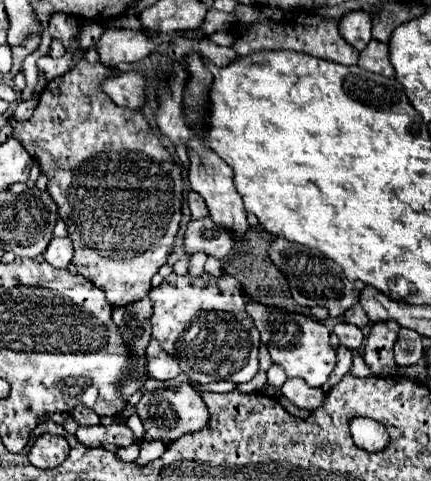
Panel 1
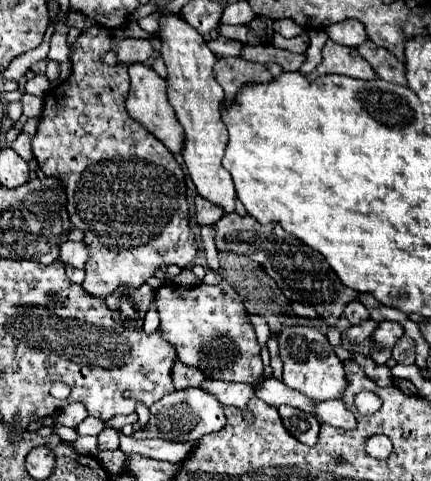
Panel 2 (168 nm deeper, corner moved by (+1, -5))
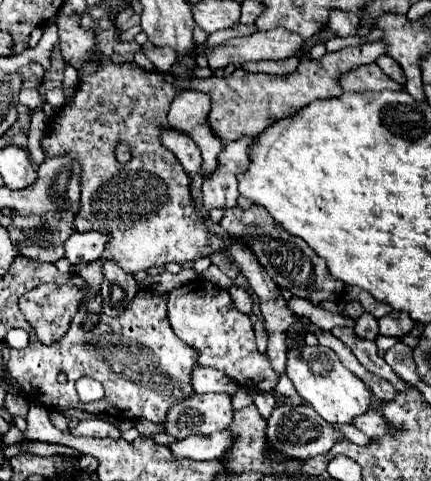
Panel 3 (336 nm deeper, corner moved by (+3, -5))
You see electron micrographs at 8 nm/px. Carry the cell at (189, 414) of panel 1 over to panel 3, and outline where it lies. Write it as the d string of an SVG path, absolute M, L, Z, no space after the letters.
M208 393L194 395L172 409L168 409L164 419L164 433L184 439L190 433L210 435L216 431L224 431L232 421L232 403L224 393Z

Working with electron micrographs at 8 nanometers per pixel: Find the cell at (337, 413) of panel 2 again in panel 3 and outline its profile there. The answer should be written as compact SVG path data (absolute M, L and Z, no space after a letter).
M368 411L352 419L352 425L360 429L368 437L380 437L384 431L388 431L388 425L384 425L384 419L378 411Z

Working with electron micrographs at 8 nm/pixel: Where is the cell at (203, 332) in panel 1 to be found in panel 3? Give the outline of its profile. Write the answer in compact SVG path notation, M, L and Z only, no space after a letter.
M192 281L168 293L168 321L174 333L190 345L198 355L198 365L214 367L234 379L238 385L254 391L272 391L278 375L270 367L266 355L260 355L254 341L254 327L250 317L234 307L226 289L212 287L206 281Z

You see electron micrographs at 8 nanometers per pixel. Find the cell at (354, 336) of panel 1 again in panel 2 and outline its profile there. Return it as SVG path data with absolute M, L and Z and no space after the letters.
M368 319L366 323L352 325L352 327L348 329L346 337L348 337L348 341L350 341L350 343L362 343L362 341L366 341L368 337L372 337L374 329L376 329L376 323L374 323L372 319Z

